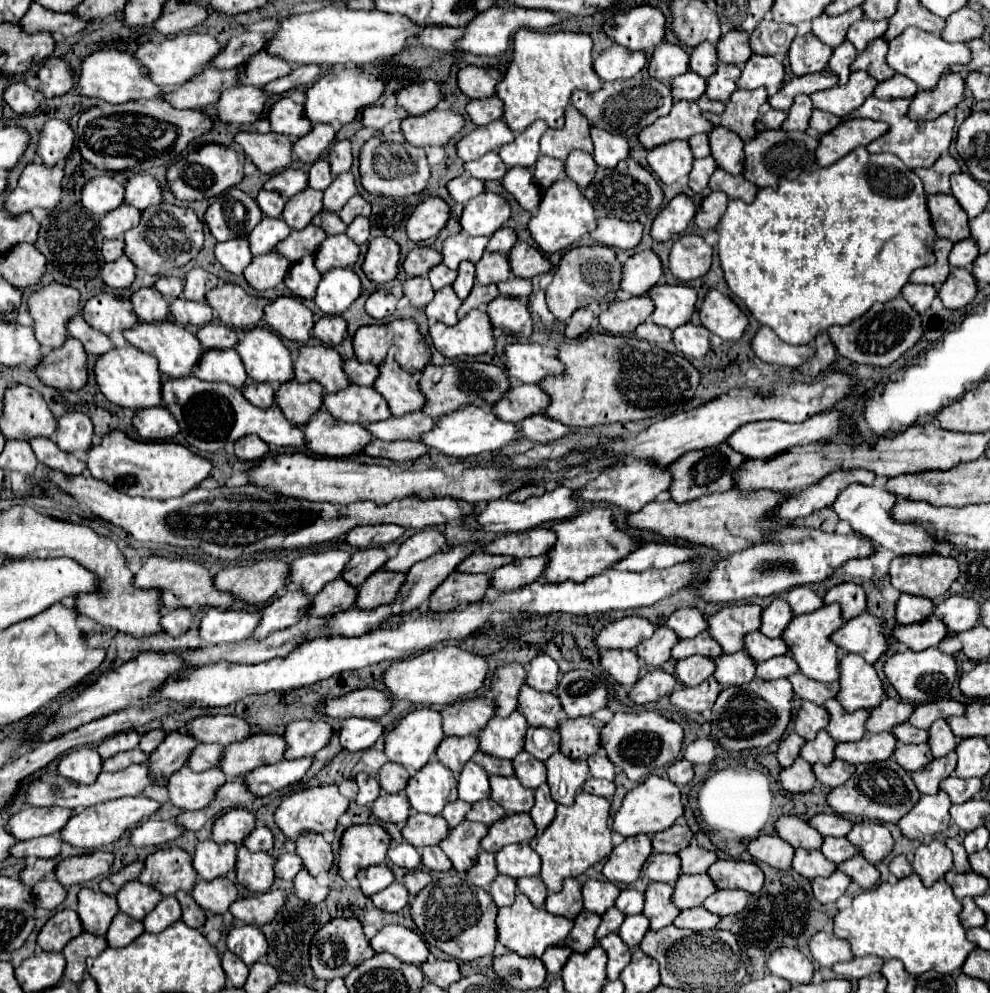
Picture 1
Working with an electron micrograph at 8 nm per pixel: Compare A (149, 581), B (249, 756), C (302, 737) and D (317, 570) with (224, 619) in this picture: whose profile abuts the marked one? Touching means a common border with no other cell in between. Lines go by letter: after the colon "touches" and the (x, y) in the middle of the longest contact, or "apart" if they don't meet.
A: touches (218, 607)
B: apart
C: apart
D: apart

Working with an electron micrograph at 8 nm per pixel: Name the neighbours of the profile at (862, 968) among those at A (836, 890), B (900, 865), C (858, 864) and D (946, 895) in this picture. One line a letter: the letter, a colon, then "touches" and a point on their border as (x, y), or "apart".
A: apart
B: apart
C: apart
D: touches (871, 955)

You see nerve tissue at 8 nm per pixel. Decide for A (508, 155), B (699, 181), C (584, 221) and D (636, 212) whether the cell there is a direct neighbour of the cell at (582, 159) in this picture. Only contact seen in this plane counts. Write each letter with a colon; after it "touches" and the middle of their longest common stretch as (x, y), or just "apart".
A: apart
B: apart
C: touches (574, 182)
D: touches (591, 180)

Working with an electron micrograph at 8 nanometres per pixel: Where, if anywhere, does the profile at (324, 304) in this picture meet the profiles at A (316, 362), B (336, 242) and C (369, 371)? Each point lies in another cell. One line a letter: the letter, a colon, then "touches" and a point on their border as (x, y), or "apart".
A: apart
B: touches (337, 267)
C: apart

